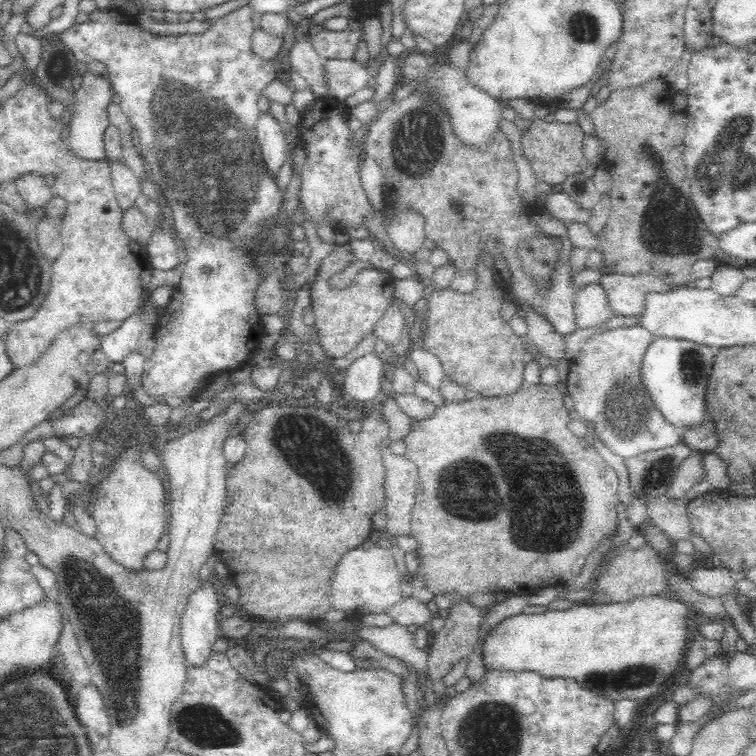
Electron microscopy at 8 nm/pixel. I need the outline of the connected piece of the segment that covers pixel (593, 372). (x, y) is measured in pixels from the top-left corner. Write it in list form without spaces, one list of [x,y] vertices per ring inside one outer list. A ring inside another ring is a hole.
[[[644,325],[634,328],[614,328],[595,334],[582,346],[580,353],[570,361],[567,388],[576,410],[596,424],[598,434],[606,440],[612,454],[634,458],[644,452],[660,450],[678,444],[681,434],[670,426],[651,402],[646,403],[645,390],[639,379],[639,366],[646,347],[655,334]],[[640,398],[640,400],[638,400]],[[628,428],[628,437],[636,437],[636,444],[622,444],[616,430]]]

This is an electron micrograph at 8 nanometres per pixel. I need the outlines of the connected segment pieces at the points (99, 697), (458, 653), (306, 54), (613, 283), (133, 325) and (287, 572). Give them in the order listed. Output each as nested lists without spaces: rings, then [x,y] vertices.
[[[92,682],[75,688],[75,711],[82,725],[93,728],[102,736],[108,736],[109,714],[103,694]]]
[[[461,602],[454,605],[449,612],[451,616],[445,621],[445,626],[433,633],[431,650],[427,652],[427,659],[425,662],[426,672],[428,673],[428,685],[431,688],[431,693],[435,696],[438,705],[441,705],[444,696],[448,694],[448,684],[446,684],[446,676],[452,672],[452,668],[458,666],[458,661],[471,653],[477,641],[478,624],[482,620],[482,611],[468,602]]]
[[[306,38],[291,40],[287,44],[287,56],[290,59],[290,65],[297,71],[298,75],[311,86],[314,92],[314,98],[328,94],[322,86],[322,59],[316,55],[310,42]]]
[[[605,273],[599,284],[606,289],[614,315],[637,317],[648,312],[650,294],[666,293],[674,288],[653,274],[630,276]]]
[[[150,299],[147,305],[147,317],[136,314],[130,316],[130,318],[124,320],[119,328],[109,334],[105,334],[102,346],[108,362],[110,364],[122,363],[123,358],[138,346],[138,337],[142,326],[144,326],[145,322],[154,324],[157,316],[154,310],[154,302]]]
[[[277,400],[271,401],[264,408],[253,413],[253,418],[242,431],[246,439],[247,449],[244,456],[234,464],[230,464],[226,472],[226,500],[220,525],[215,536],[216,554],[220,561],[228,568],[229,577],[232,578],[239,588],[239,603],[252,615],[261,616],[266,621],[273,622],[276,626],[282,626],[293,617],[300,617],[303,621],[314,624],[324,612],[328,612],[325,604],[325,588],[328,575],[332,567],[350,550],[356,549],[362,542],[369,538],[372,529],[372,516],[376,508],[382,509],[382,478],[384,470],[380,464],[380,454],[372,448],[372,442],[380,442],[380,438],[388,436],[390,422],[386,420],[382,411],[373,409],[368,416],[363,416],[362,432],[350,434],[350,430],[342,428],[333,413],[320,409],[317,405],[308,407],[304,404],[282,406]]]

